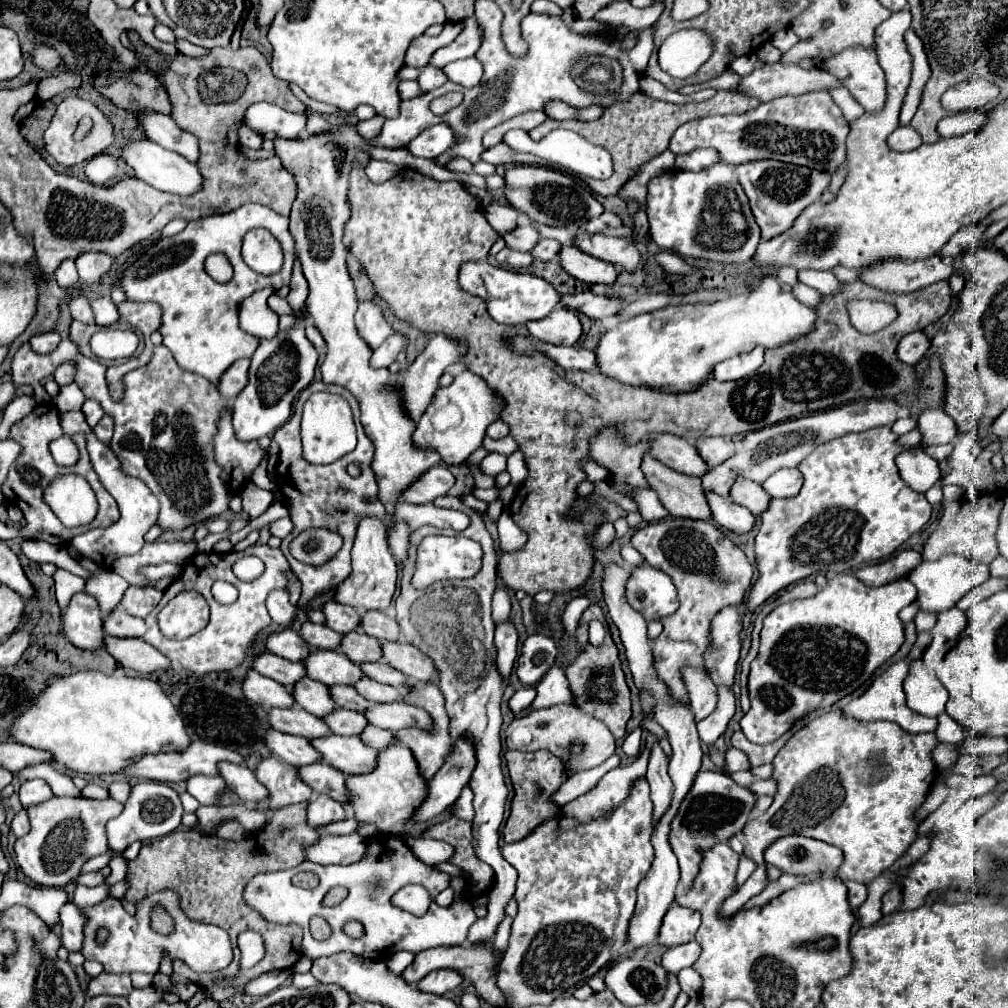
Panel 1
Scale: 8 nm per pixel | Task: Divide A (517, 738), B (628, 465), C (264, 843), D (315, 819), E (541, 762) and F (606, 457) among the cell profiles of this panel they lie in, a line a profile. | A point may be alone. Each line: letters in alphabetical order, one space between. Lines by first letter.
A
B F
C
D
E

